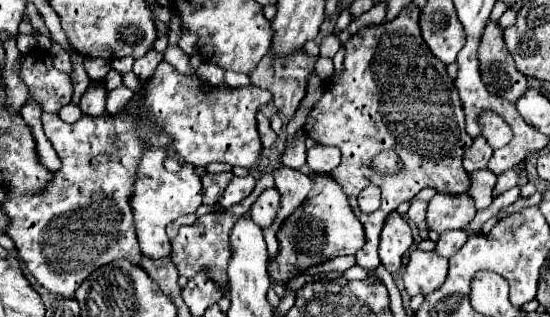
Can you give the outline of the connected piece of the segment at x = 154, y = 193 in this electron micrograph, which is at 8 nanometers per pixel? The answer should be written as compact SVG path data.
M148 128L146 138L150 142L150 150L146 150L146 156L140 160L138 178L134 184L134 194L130 198L130 204L134 206L134 222L142 254L150 260L162 260L170 256L172 250L170 240L166 236L166 224L188 214L188 210L198 210L198 206L202 206L202 184L192 164L182 164L182 170L176 174L164 168L164 158L166 158L164 148L170 144L170 138L166 134Z

